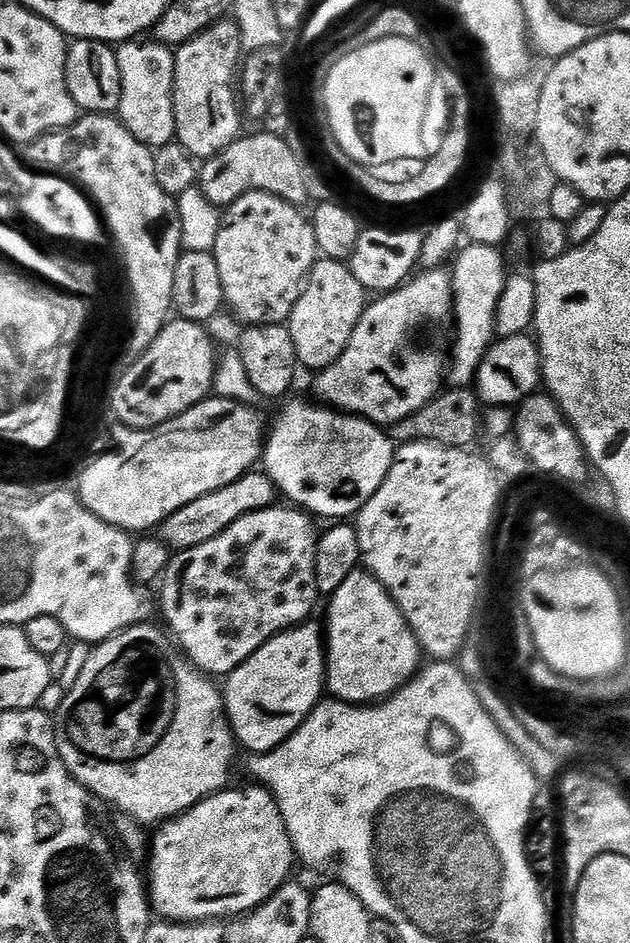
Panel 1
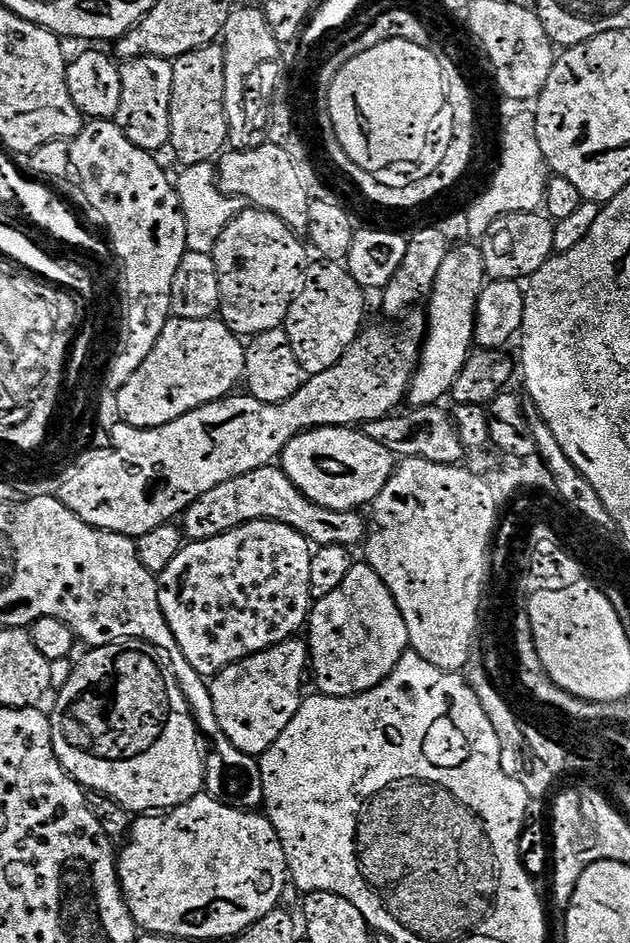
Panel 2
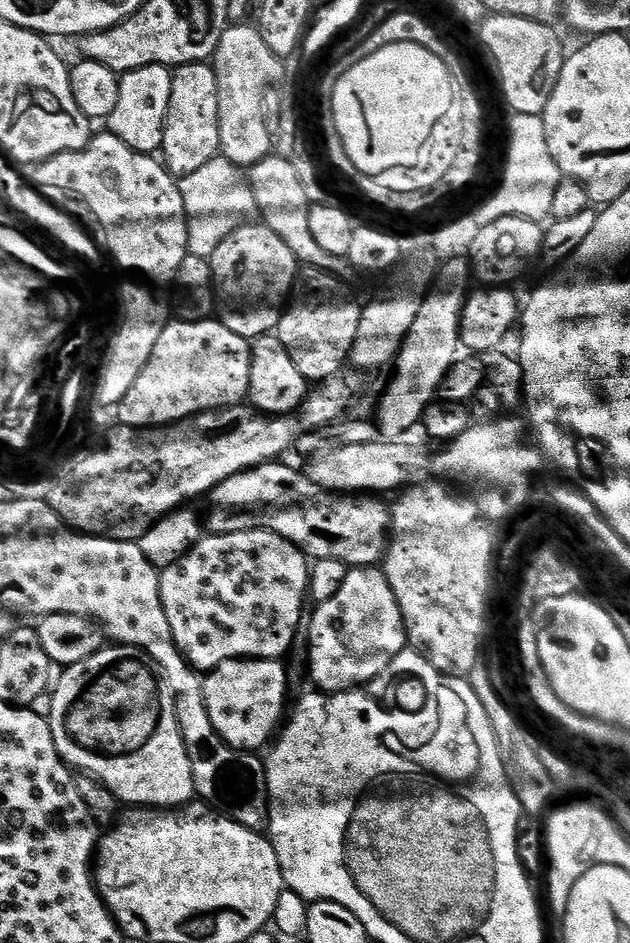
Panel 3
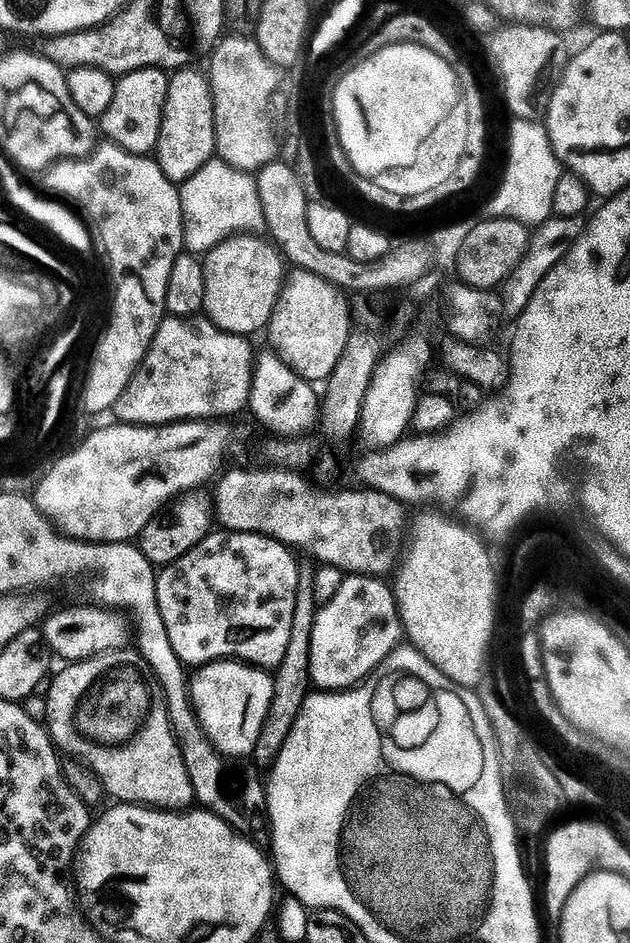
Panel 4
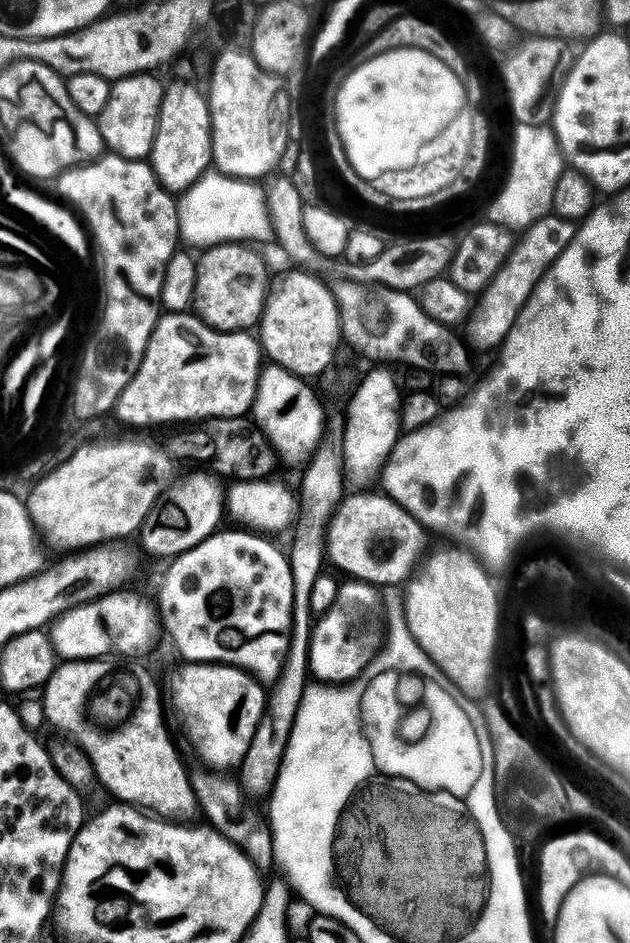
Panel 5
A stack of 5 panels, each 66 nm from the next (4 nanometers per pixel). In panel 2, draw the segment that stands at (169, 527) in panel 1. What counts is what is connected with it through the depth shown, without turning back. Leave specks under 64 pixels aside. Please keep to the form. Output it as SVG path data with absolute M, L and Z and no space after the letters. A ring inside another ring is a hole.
M269 466L238 474L214 490L206 490L182 514L182 531L189 541L218 538L230 530L255 520L273 520L288 524L312 541L313 545L363 545L366 540L366 520L359 511L339 512L318 506L284 473L283 467Z

